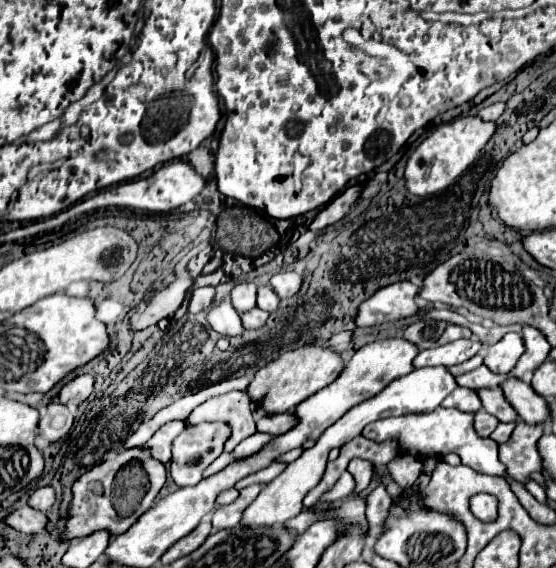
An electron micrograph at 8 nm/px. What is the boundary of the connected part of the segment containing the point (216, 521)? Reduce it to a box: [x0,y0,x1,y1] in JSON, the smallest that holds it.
[212,484,262,530]

